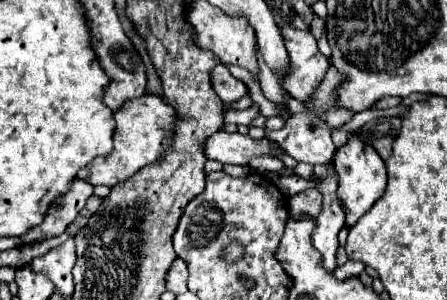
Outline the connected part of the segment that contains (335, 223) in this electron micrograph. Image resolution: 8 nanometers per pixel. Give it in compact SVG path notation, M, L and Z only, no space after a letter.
M331 167L329 177L321 177L317 183L319 189L323 189L323 209L317 217L317 229L313 233L313 245L321 253L321 265L327 273L335 271L335 253L339 247L337 233L345 225L345 211L341 207L341 201L337 199L337 177Z

